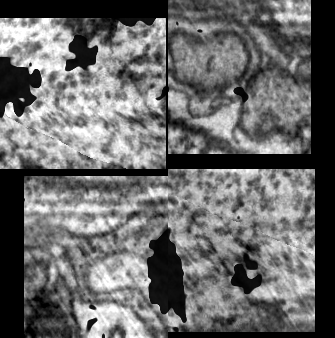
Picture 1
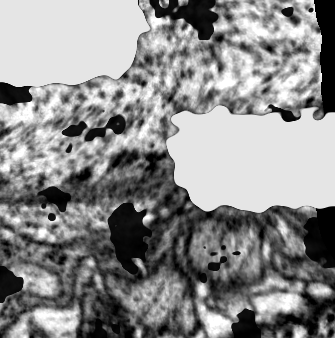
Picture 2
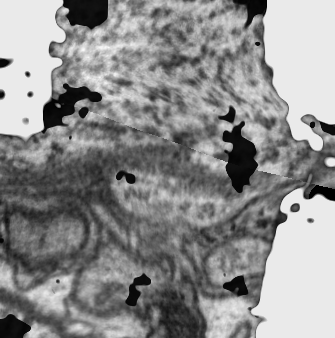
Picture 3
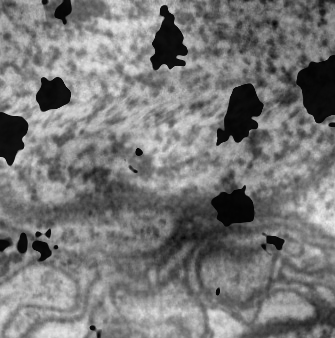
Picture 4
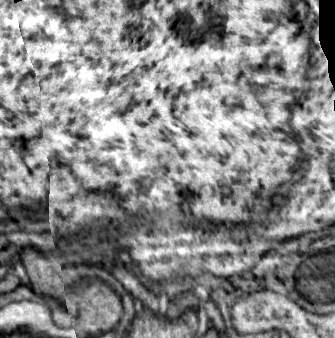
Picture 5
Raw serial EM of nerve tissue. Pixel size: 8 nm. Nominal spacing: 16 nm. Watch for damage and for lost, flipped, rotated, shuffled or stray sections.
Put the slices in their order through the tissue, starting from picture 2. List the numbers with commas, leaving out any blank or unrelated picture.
2, 1, 5, 3, 4

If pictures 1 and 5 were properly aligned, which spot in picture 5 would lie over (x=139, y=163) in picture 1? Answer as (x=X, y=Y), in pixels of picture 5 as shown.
(x=256, y=175)

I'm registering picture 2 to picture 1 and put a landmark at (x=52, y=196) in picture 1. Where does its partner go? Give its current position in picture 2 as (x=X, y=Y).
(x=86, y=214)

